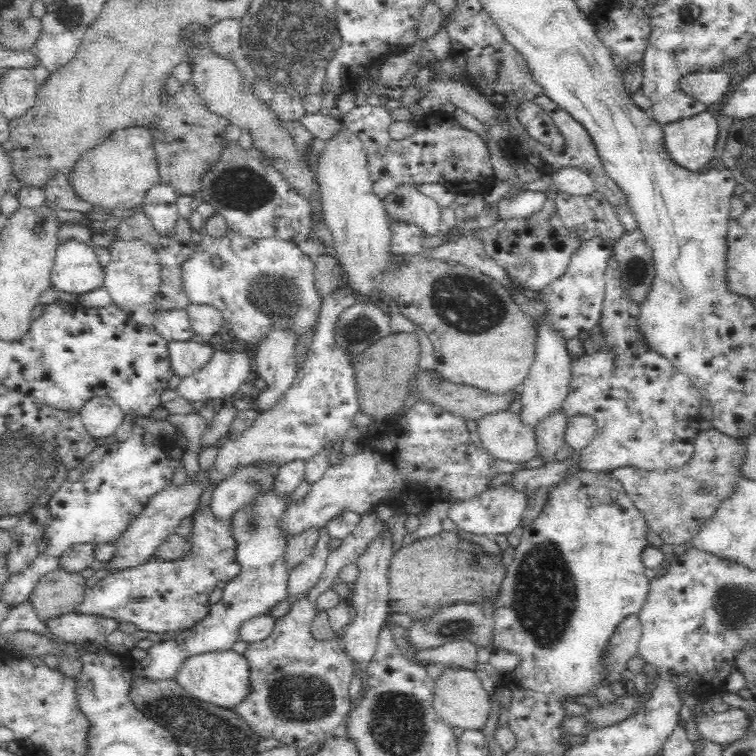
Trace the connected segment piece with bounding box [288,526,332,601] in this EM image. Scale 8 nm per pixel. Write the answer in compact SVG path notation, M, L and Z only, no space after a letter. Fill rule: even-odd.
M327 526L318 528L318 542L314 551L300 566L296 566L292 570L292 574L289 574L288 593L290 598L288 601L292 601L299 595L308 593L320 579L326 568L326 564L328 564L330 552L332 552L328 547L330 538Z

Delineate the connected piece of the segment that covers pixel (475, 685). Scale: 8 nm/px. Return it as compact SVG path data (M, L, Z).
M460 666L442 667L442 674L435 679L433 707L439 718L457 733L470 729L480 731L488 721L491 706L489 695L475 671Z

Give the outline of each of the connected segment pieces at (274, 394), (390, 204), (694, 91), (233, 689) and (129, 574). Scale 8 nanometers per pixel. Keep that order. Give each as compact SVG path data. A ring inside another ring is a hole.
M272 326L272 328L260 338L260 342L256 344L256 372L259 373L259 376L267 384L267 387L259 393L255 400L259 411L272 408L272 406L278 402L278 398L282 398L282 394L290 388L298 370L294 358L296 356L296 344L299 344L299 336L300 334L297 334L295 330L283 328L283 326L278 326L278 328Z
M417 185L396 186L382 200L390 221L415 224L430 236L437 234L441 224L440 206Z
M719 69L682 76L679 88L695 102L714 108L724 100L730 85L731 76Z
M233 648L227 651L191 656L191 659L182 665L175 678L175 682L197 700L229 709L236 709L240 703L246 702L246 698L252 692L250 680L252 679L248 659Z
M211 505L192 514L194 527L188 538L189 552L171 560L152 556L146 564L110 574L96 586L88 587L76 613L114 618L118 623L130 622L138 630L165 634L174 630L192 630L209 616L212 605L208 596L216 582L230 583L241 572L238 542L233 535L233 518L218 518Z

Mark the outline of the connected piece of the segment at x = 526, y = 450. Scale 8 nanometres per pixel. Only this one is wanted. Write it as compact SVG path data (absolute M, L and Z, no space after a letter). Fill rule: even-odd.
M511 411L489 414L477 420L477 429L486 450L495 458L521 465L538 463L539 450L534 428L522 422L520 415Z

